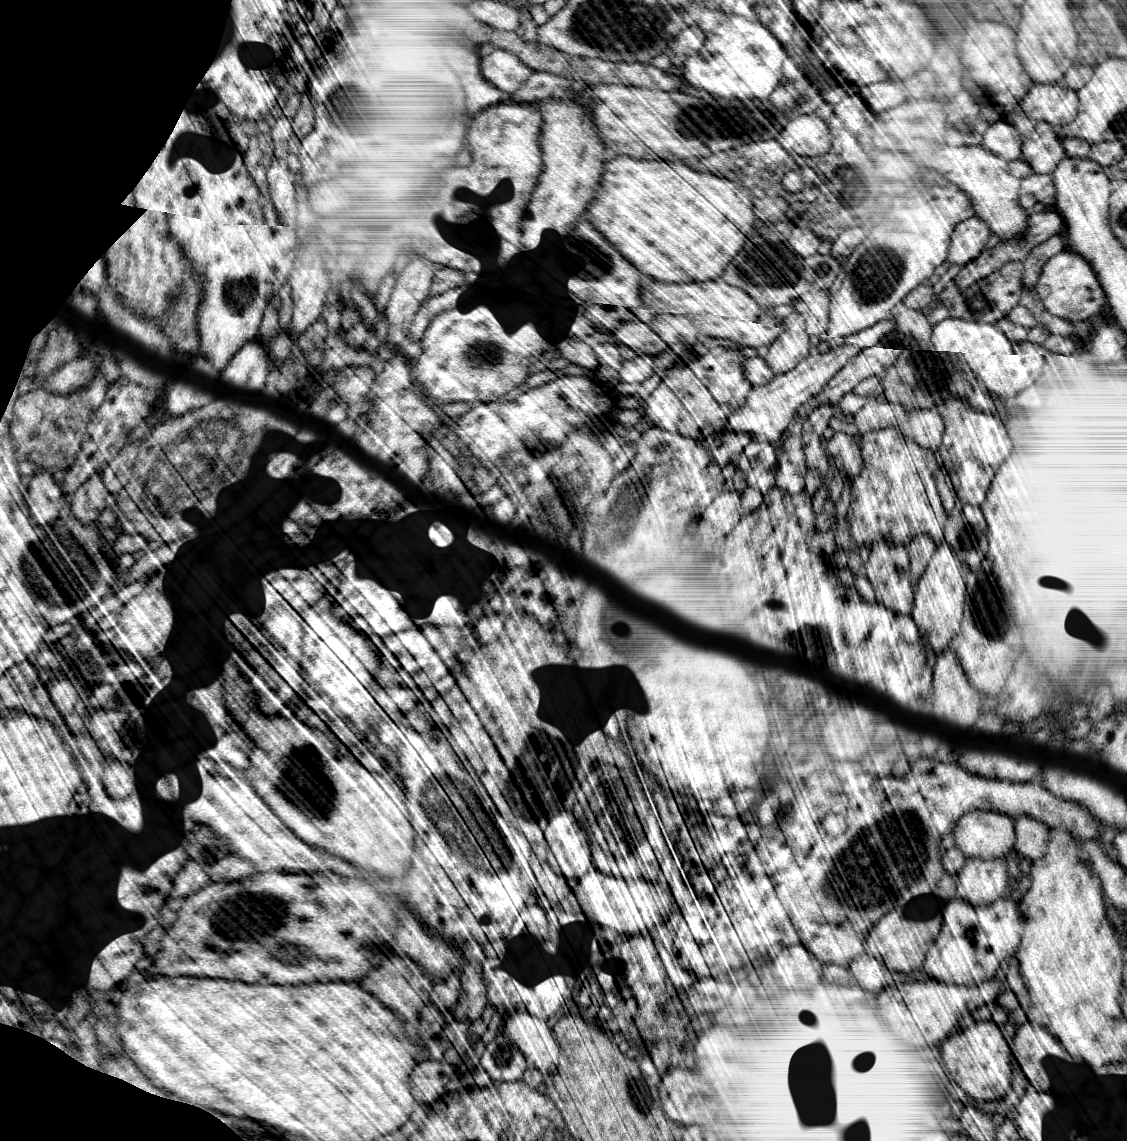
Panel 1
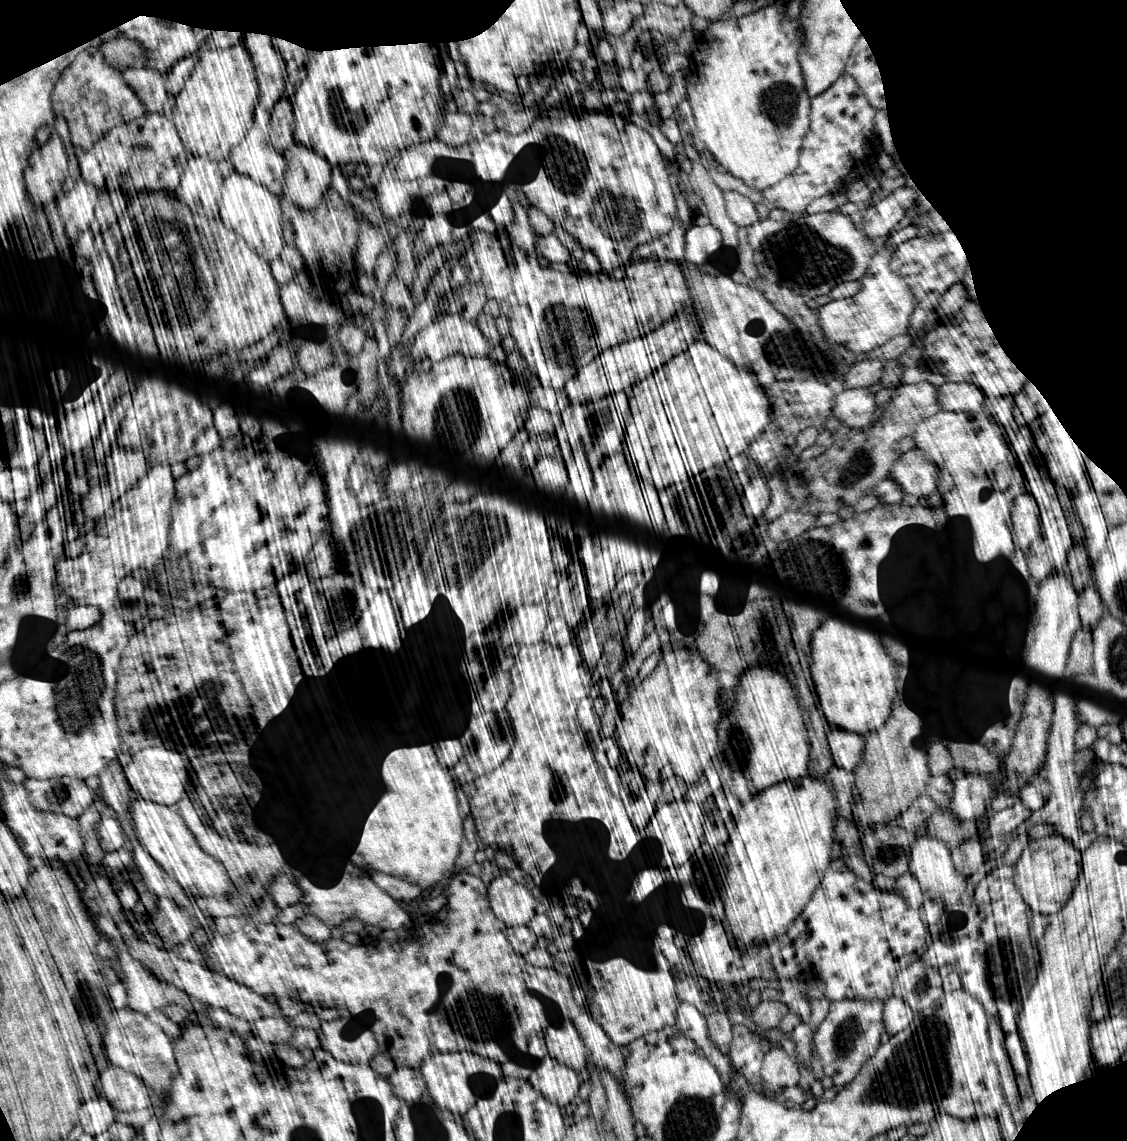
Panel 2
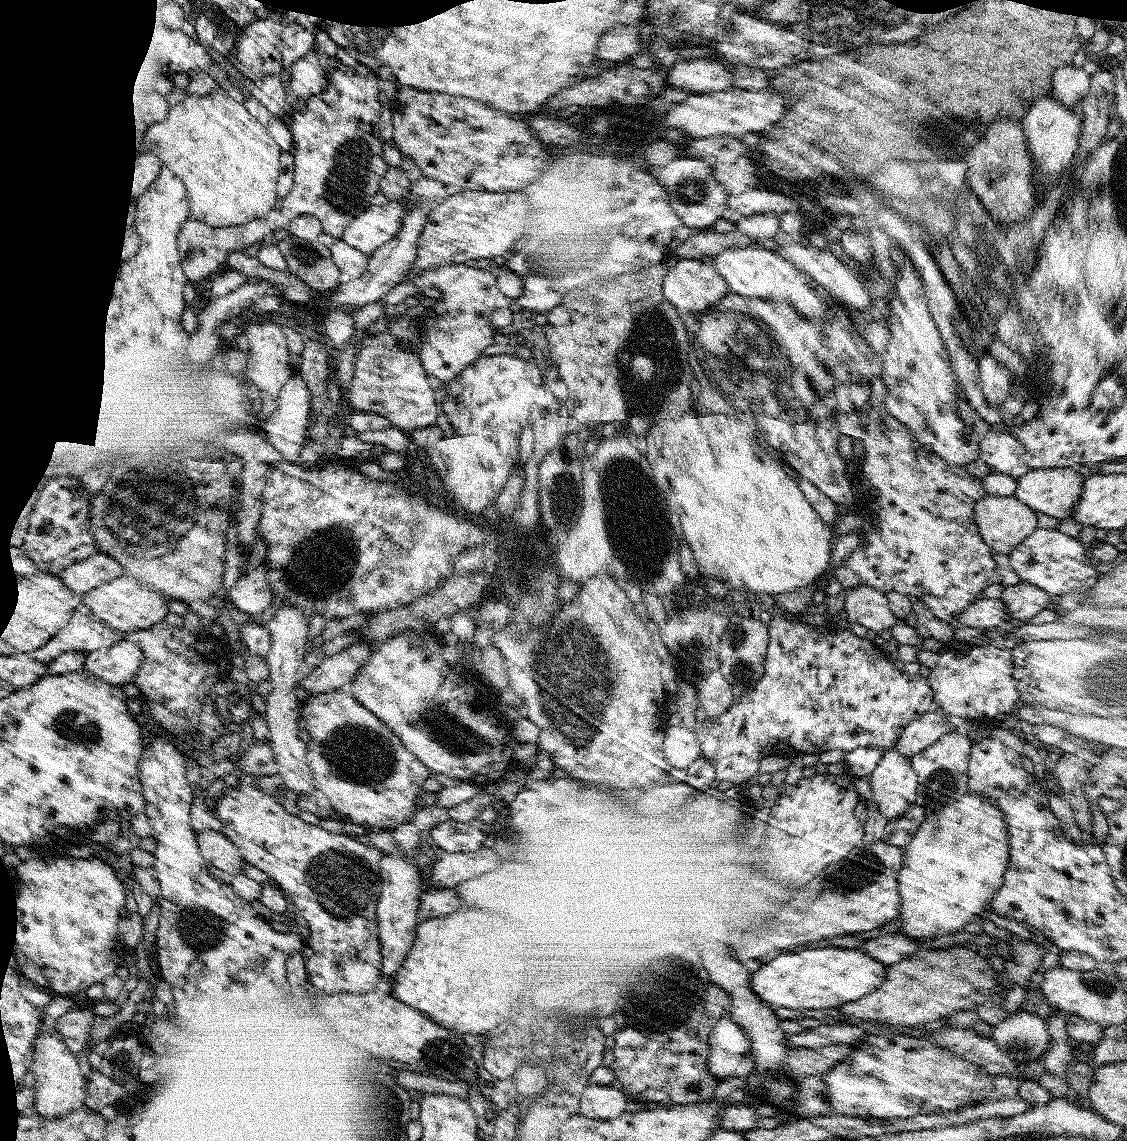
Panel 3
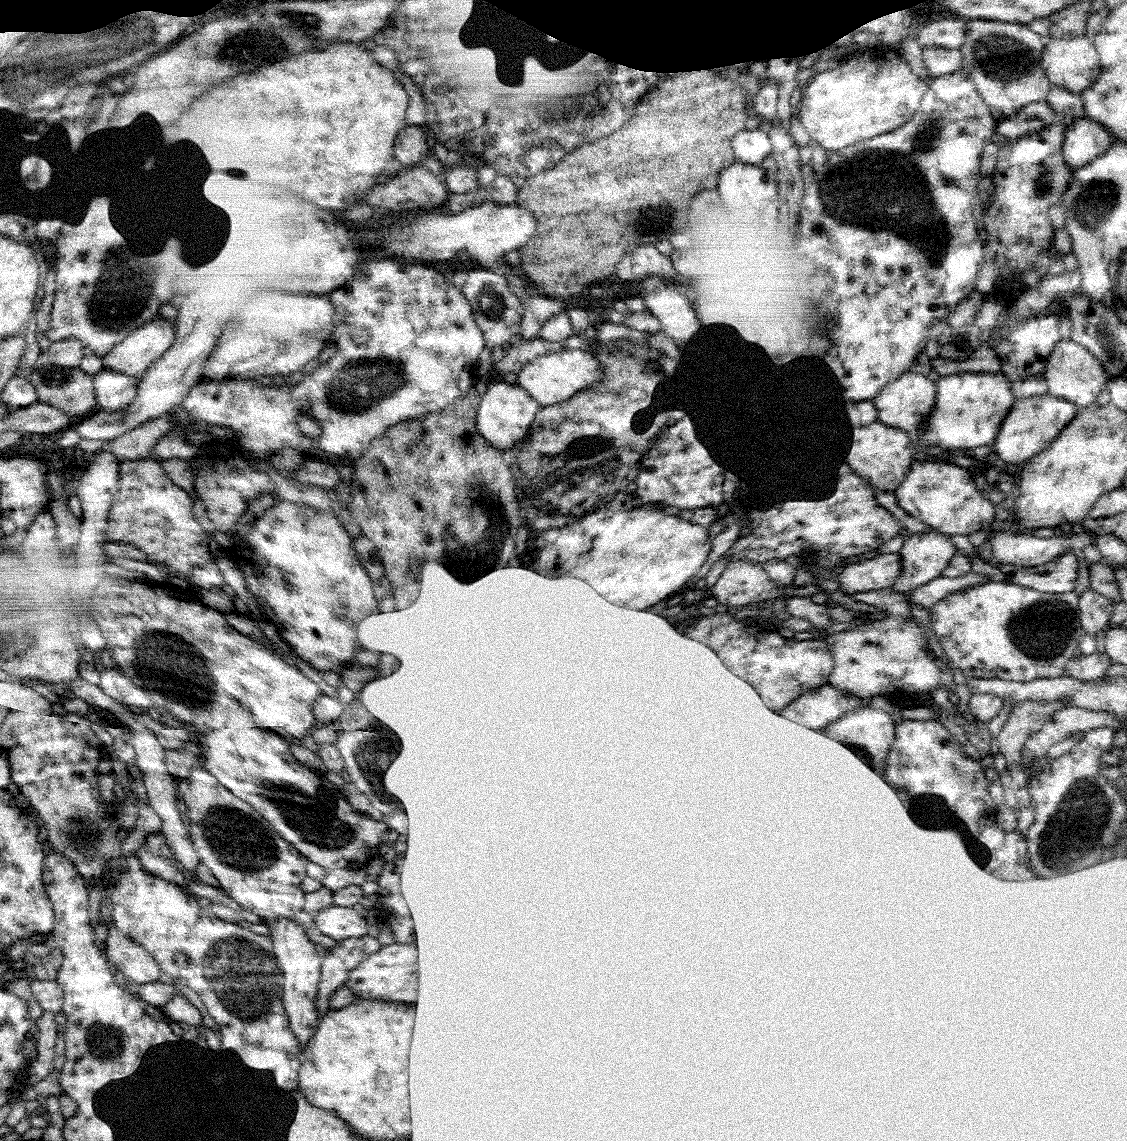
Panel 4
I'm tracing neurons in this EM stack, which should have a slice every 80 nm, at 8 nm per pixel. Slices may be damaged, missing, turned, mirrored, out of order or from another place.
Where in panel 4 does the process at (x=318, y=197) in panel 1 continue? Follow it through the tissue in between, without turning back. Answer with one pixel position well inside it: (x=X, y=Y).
(x=132, y=961)

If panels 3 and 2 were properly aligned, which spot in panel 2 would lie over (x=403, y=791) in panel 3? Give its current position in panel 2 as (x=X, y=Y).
(x=496, y=448)

